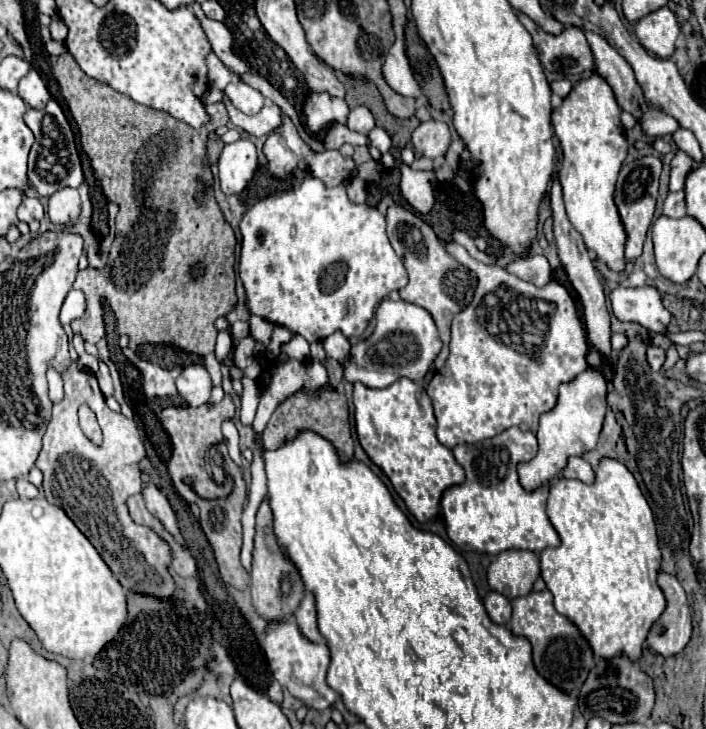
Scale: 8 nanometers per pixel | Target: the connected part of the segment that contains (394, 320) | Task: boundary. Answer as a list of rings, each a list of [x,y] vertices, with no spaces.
[[[385,298],[375,312],[375,320],[377,324],[373,334],[351,348],[351,354],[343,366],[345,378],[349,382],[361,382],[369,388],[387,388],[399,378],[423,380],[443,348],[431,314],[417,304],[405,300],[393,302]]]

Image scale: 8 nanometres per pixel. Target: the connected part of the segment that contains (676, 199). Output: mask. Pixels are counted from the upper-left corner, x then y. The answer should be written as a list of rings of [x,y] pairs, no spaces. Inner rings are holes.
[[[671,192],[665,200],[663,214],[669,218],[683,218],[685,212],[685,192]]]

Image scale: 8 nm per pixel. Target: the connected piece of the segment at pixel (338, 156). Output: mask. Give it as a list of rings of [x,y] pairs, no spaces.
[[[281,116],[281,126],[265,140],[263,144],[263,154],[265,154],[265,170],[269,176],[273,178],[287,178],[287,176],[293,176],[295,170],[301,170],[305,176],[309,178],[319,178],[327,188],[333,188],[333,186],[339,186],[339,184],[347,184],[353,176],[353,170],[355,170],[355,162],[353,158],[347,158],[343,156],[339,150],[323,150],[323,152],[313,152],[303,140],[301,136],[297,134],[297,128],[295,124],[291,122],[289,116]]]

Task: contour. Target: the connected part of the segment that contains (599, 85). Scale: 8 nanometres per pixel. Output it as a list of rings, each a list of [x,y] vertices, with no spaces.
[[[599,72],[575,82],[561,106],[551,112],[551,126],[563,154],[557,178],[563,188],[569,220],[583,236],[589,252],[595,252],[609,268],[623,270],[623,244],[627,236],[613,202],[613,190],[621,164],[627,158],[629,142],[621,124],[621,106],[609,82]]]

